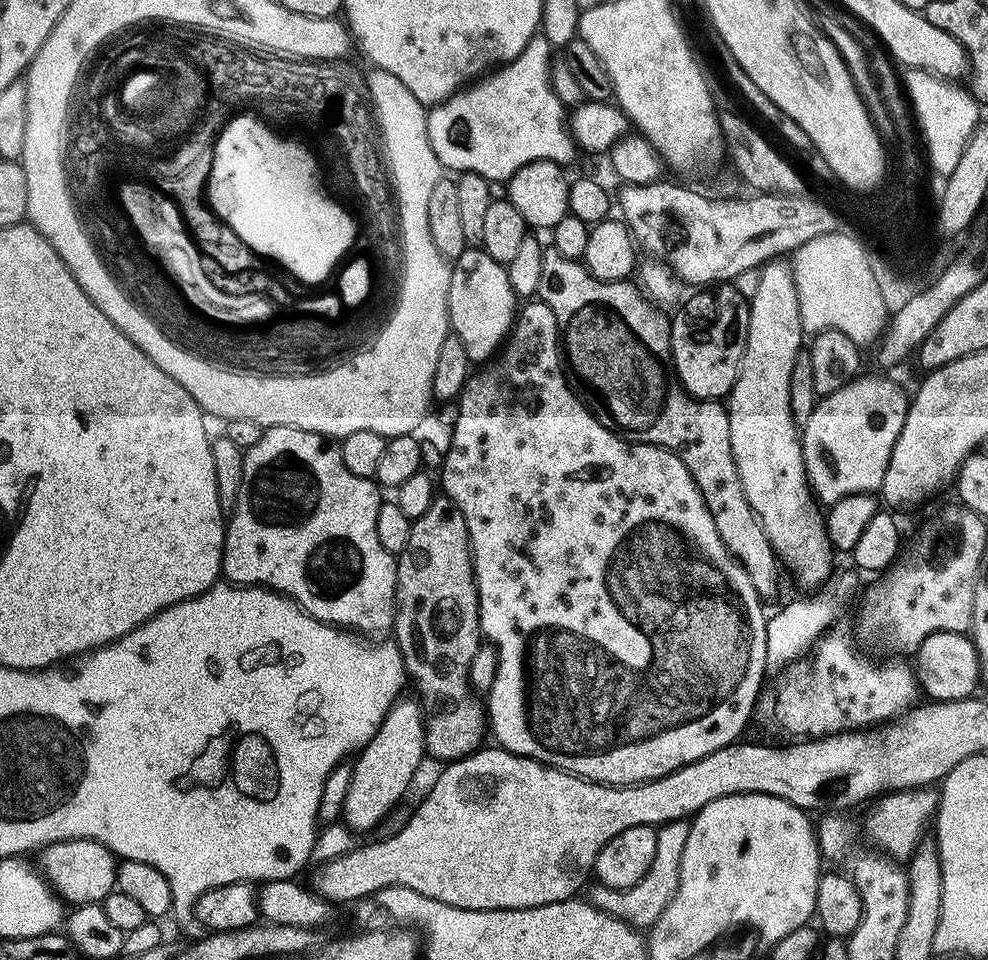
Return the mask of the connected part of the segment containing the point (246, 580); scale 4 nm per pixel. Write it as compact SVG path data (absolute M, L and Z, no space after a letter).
M285 424L265 427L262 438L254 446L246 449L244 454L244 473L242 490L238 490L238 502L226 520L224 529L224 553L220 563L223 579L237 586L256 586L270 588L282 596L291 597L308 615L323 624L339 626L345 630L355 630L368 638L380 638L383 632L391 633L396 619L396 562L382 542L378 542L378 510L382 503L382 489L375 479L358 478L350 474L342 462L339 443L333 442L320 432L311 432L301 428L291 428Z

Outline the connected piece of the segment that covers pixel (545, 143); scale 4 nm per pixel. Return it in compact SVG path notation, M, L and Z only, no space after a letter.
M534 35L530 38L526 50L518 54L518 58L469 83L449 100L443 100L442 103L427 109L430 146L441 169L448 171L449 168L452 171L449 173L452 174L473 172L490 182L506 182L523 164L530 162L552 160L558 165L568 166L578 155L578 149L566 119L566 108L564 112L564 104L560 101L559 94L552 89L552 52L554 46L545 36Z

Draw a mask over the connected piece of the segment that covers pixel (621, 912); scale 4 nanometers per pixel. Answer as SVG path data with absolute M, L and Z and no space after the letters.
M672 820L669 824L659 825L656 828L658 850L654 850L654 862L650 862L650 870L646 870L646 874L642 874L642 882L629 888L609 891L605 900L606 892L603 887L589 887L587 889L589 892L586 892L587 899L598 910L621 920L631 928L637 930L655 929L666 906L670 906L670 902L678 890L680 871L682 870L682 850L686 850L686 838L690 838L691 829L691 823L688 820Z

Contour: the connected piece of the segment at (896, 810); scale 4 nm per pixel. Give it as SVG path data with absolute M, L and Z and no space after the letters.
M932 786L906 788L902 792L890 792L882 796L867 809L868 817L864 820L864 832L873 844L871 847L897 862L911 861L912 855L925 839L924 831L927 828L929 831L935 821L939 806L940 793Z

